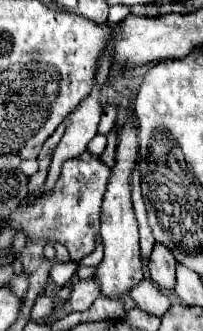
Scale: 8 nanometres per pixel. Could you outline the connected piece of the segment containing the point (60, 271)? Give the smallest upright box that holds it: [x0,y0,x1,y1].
[50,262,78,286]

